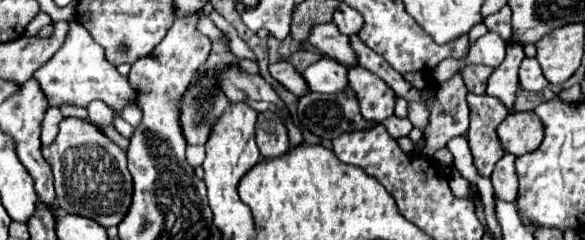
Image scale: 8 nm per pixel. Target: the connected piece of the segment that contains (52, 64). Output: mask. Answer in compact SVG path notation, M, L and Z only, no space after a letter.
M74 19L70 21L68 39L60 47L60 51L56 51L54 57L44 67L40 67L40 71L36 71L36 79L40 81L40 87L52 107L60 107L66 103L74 107L86 107L90 101L100 99L108 107L122 111L122 107L136 103L134 87L116 71L114 65L106 61L104 49Z

